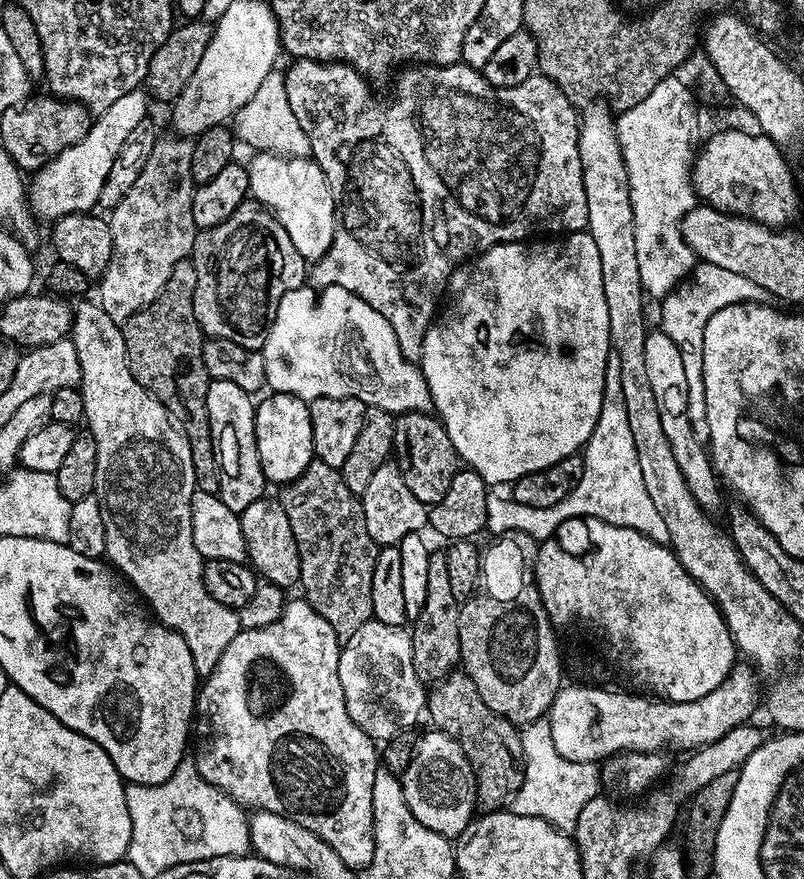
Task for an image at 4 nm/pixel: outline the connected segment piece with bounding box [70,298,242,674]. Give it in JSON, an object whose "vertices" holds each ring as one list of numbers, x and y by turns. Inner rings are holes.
{"vertices":[[88,298,77,299,75,304,76,317,70,320,70,338,80,363,78,389,84,399,86,428,98,446,94,495,104,507,107,559,111,567,143,597,155,619,182,634,186,646,190,646,197,673,210,673,226,646,230,646,242,629,237,609,214,602,206,590,206,561,198,546,194,546,192,537,192,497,198,489,188,440,168,411,132,377,128,369,124,334,117,320,110,318,99,303,92,301,91,304]]}

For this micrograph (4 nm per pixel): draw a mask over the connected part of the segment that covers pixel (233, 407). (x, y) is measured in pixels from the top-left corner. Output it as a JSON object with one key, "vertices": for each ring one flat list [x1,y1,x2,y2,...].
{"vertices":[[209,379,206,410,210,418,212,445,216,448,216,464,220,468,218,495,231,512,239,514,246,510,246,506,258,502,266,489,264,467,258,458,256,404,249,392,242,390,242,386,234,386,234,382,225,380]]}

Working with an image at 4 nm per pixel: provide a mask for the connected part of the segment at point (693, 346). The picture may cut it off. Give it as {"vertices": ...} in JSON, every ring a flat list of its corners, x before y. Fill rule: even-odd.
{"vertices":[[703,262,696,264,690,276,704,288,710,287,716,279,720,279,720,285,717,288,708,288,705,292,699,292,698,289,690,288,690,286,680,286,680,300,672,300,672,304,668,304,668,312,662,308,659,309,658,324,660,328,668,324,668,328,676,328,676,332,680,332,678,350,682,350,682,363,686,365,689,385,700,386,704,383,702,378,702,354,704,353,702,342,704,341,706,322,718,308,724,308,728,304,741,303,745,299,746,284,738,274,730,274,730,270,713,268,711,264]]}

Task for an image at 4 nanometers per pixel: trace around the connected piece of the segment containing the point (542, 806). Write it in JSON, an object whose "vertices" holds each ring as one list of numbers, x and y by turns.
{"vertices":[[547,719,523,725,520,745,524,751,524,781,510,800,510,810,516,816,533,816,550,822,561,830,575,829,582,806,601,791,600,770,595,763,570,762,554,750]]}

